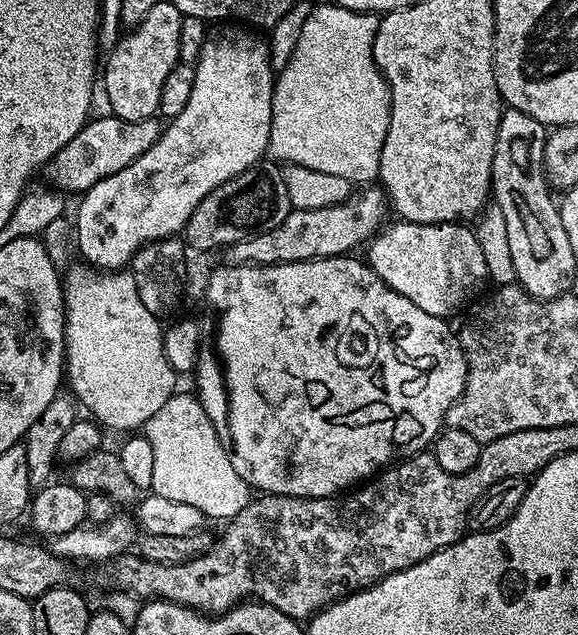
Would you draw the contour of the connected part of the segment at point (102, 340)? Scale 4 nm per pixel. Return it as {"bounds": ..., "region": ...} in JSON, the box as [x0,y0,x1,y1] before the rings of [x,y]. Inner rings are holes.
{"bounds":[63,264,178,432],"region":[[[80,264],[81,266],[73,266],[69,271],[63,274],[63,293],[65,295],[65,369],[67,375],[67,386],[73,389],[73,394],[90,410],[92,417],[96,419],[102,427],[110,426],[113,430],[129,430],[125,432],[137,432],[144,427],[147,420],[151,420],[151,416],[155,416],[155,412],[159,412],[159,408],[163,408],[163,404],[167,404],[167,400],[178,389],[177,378],[178,371],[173,369],[173,365],[167,360],[165,355],[165,336],[163,326],[159,318],[147,310],[146,305],[139,300],[138,289],[135,288],[135,277],[129,272],[98,272],[94,267],[88,264]]]}

